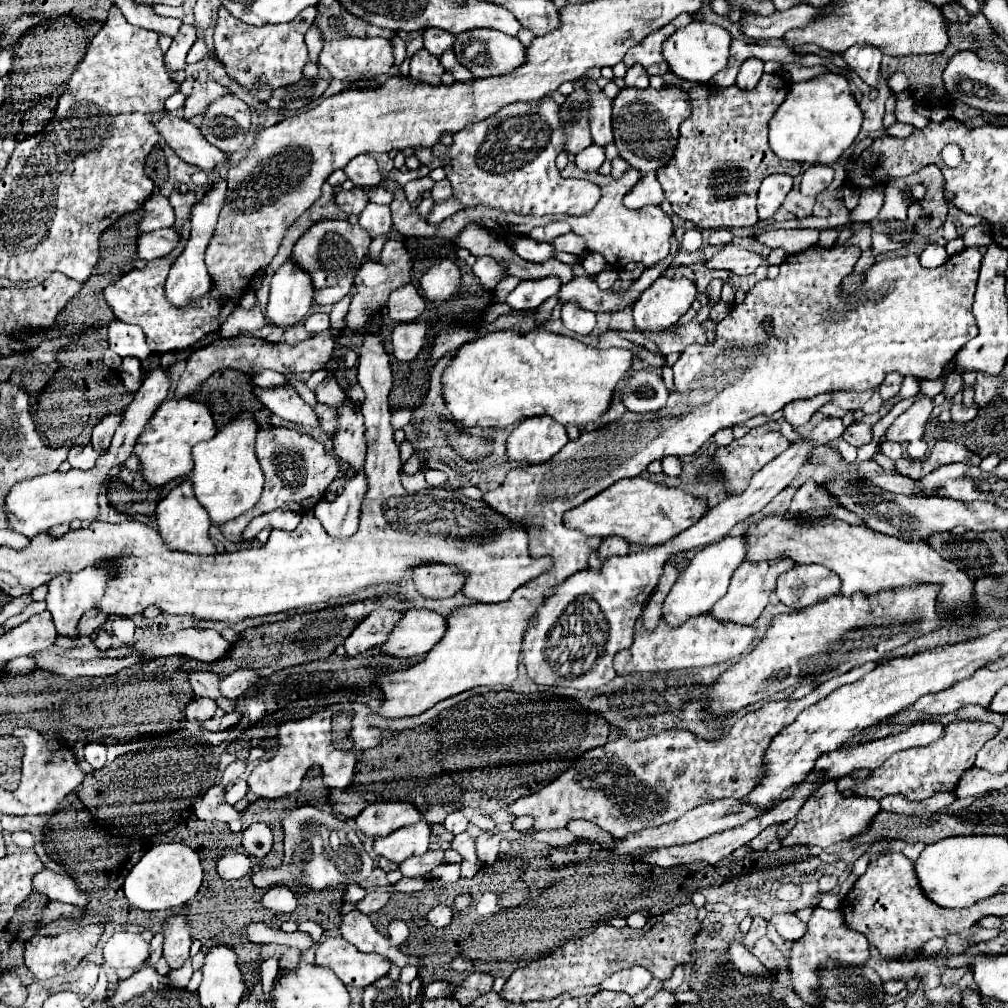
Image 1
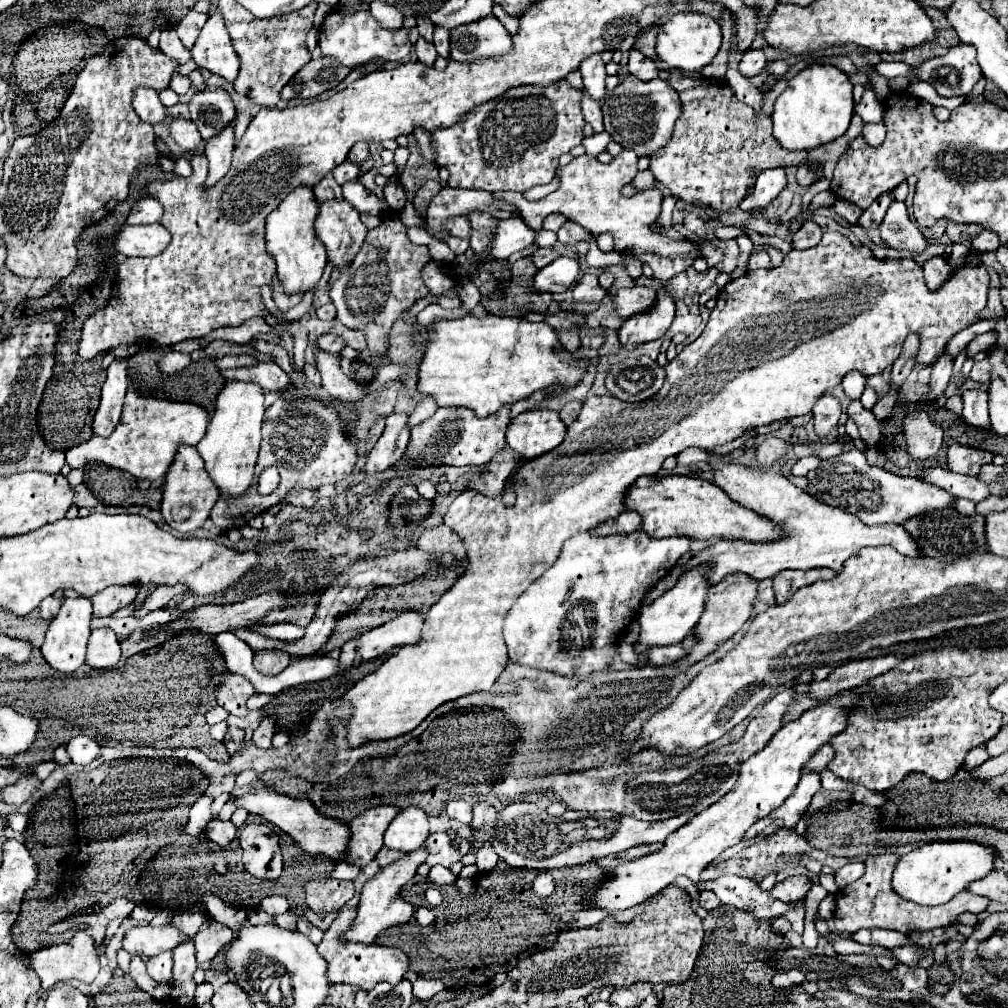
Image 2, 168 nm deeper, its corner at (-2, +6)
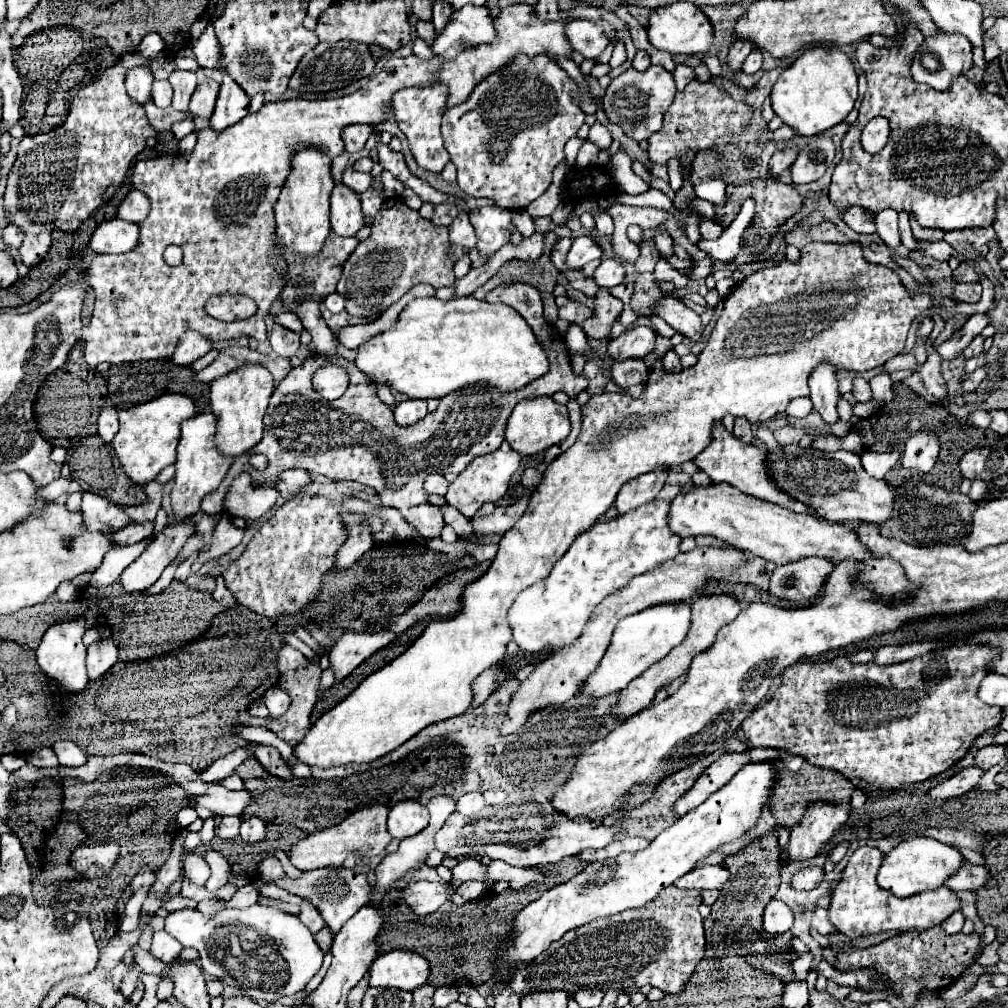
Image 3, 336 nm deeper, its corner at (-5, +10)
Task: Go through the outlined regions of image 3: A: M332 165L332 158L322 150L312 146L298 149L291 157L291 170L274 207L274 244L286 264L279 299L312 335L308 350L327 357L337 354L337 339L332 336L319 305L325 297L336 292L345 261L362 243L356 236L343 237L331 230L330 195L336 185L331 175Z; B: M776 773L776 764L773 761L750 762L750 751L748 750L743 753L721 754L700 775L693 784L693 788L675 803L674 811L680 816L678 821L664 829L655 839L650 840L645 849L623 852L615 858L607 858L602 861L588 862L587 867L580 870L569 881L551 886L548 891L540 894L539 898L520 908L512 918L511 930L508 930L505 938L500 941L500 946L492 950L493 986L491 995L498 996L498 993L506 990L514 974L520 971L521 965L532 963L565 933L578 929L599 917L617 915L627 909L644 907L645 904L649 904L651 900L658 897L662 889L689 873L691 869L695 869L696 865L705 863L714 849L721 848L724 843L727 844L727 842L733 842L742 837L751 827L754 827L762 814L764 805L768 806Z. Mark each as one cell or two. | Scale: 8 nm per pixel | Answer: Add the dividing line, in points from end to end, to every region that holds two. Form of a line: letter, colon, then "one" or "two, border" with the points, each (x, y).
A: two, border (331, 231), (318, 251), (307, 256), (288, 250), (275, 236)
B: two, border (749, 762), (702, 802), (680, 816)

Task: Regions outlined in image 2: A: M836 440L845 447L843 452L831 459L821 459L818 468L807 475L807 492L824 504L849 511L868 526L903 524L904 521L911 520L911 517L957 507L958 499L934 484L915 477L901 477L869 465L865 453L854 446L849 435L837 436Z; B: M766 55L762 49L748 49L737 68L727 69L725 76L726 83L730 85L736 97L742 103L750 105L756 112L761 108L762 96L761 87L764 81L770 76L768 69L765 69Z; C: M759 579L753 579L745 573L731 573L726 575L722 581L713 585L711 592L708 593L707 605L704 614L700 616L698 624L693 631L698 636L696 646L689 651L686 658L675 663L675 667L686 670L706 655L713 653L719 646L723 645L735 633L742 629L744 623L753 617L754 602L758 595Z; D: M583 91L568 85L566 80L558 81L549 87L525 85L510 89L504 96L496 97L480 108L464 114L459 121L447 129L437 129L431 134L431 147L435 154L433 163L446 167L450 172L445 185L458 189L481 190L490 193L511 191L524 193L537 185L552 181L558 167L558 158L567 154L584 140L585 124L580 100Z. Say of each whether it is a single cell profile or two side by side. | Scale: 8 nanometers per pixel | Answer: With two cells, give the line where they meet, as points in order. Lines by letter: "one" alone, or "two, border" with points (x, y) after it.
A: one
B: two, border (737, 67), (738, 71), (746, 77), (754, 76), (764, 69)
C: one
D: one

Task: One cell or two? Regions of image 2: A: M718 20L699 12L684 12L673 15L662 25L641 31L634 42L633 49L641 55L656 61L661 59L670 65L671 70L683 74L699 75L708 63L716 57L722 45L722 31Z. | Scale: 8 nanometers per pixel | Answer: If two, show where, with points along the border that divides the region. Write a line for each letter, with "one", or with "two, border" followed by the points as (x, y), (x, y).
A: two, border (661, 25), (658, 29), (654, 46), (658, 58)

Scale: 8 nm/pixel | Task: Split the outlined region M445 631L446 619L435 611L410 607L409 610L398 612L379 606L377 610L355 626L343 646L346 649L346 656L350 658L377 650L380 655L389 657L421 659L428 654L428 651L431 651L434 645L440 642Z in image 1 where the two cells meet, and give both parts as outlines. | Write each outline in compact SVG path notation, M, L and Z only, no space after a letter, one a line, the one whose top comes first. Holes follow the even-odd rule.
M379 606L355 626L344 641L346 656L350 658L376 651L388 639L394 624L402 618L402 612Z
M410 607L402 612L402 618L377 651L380 655L400 659L421 659L440 642L445 631L445 617L432 610Z

